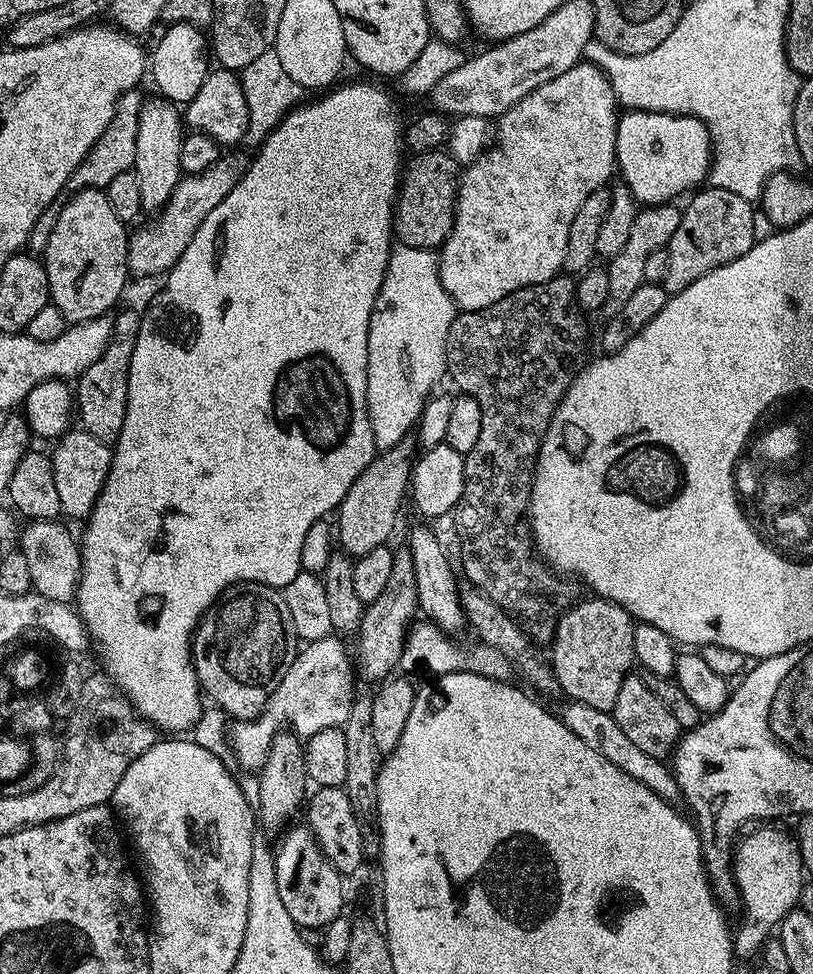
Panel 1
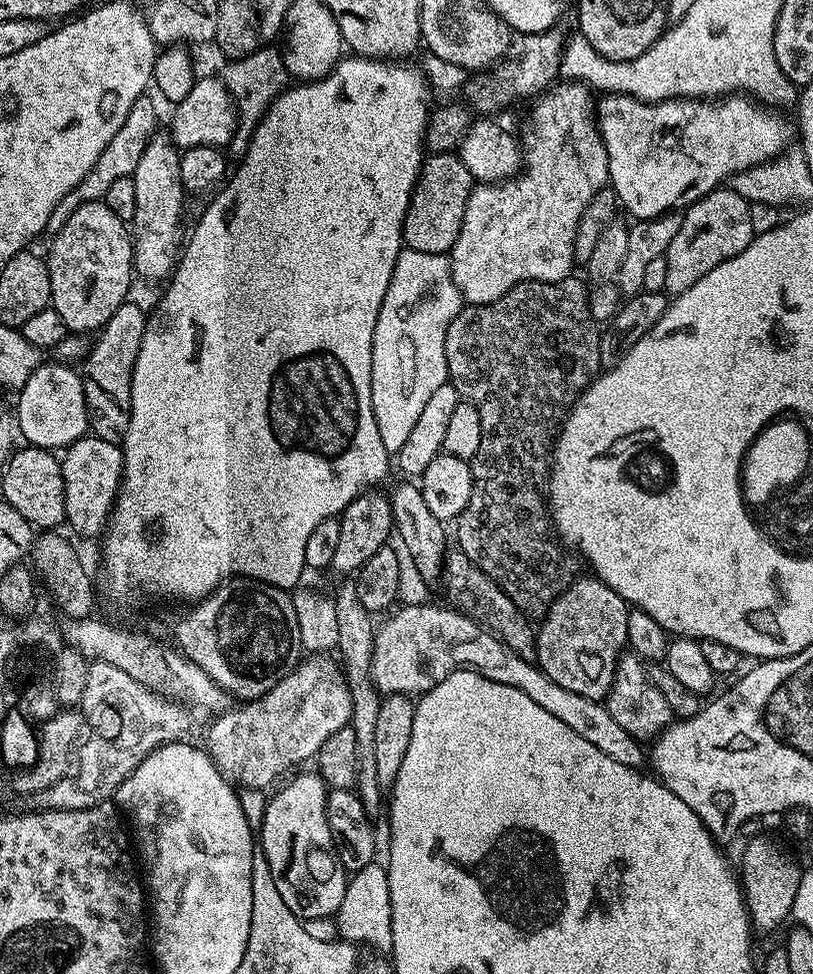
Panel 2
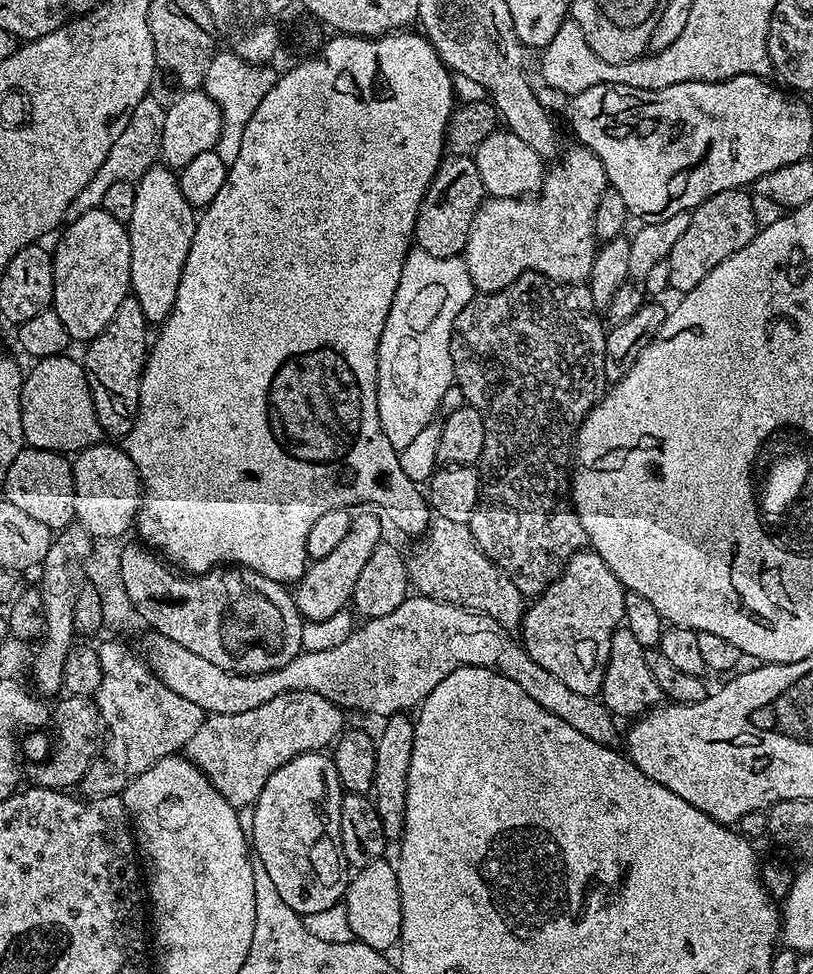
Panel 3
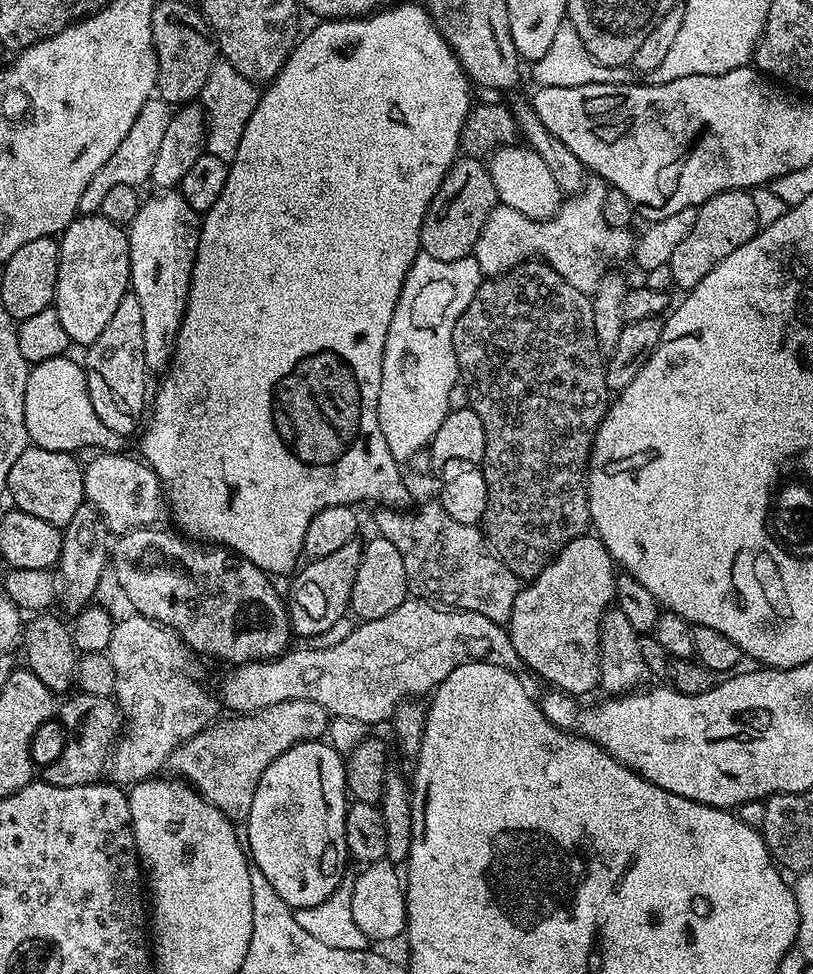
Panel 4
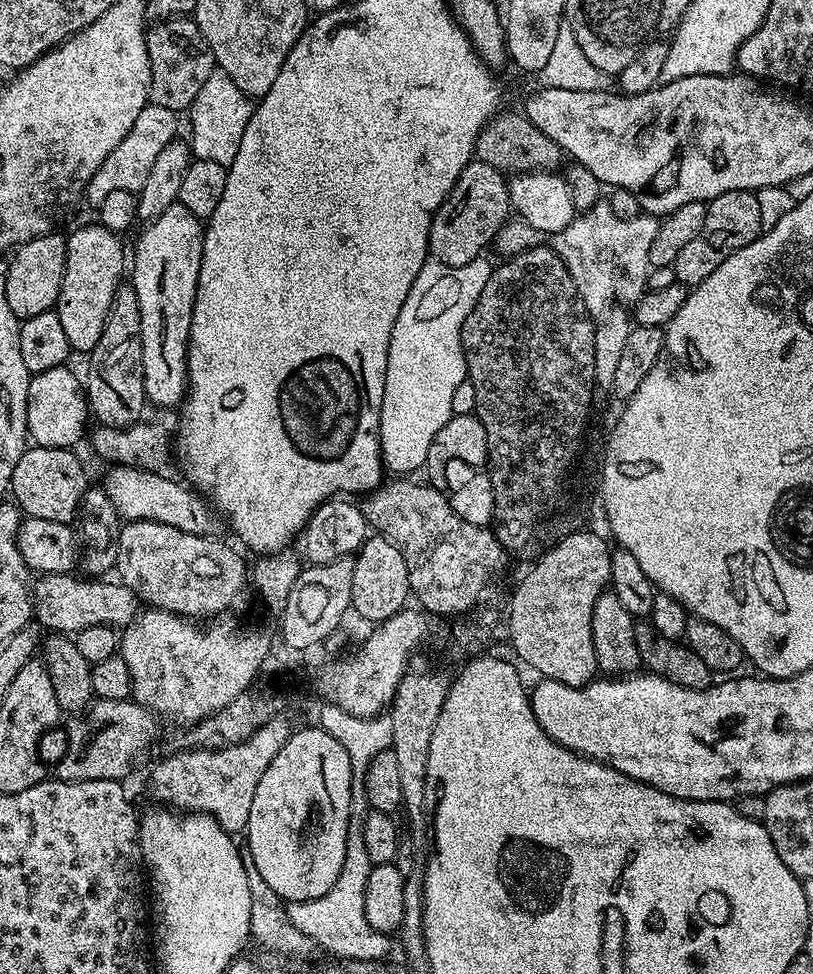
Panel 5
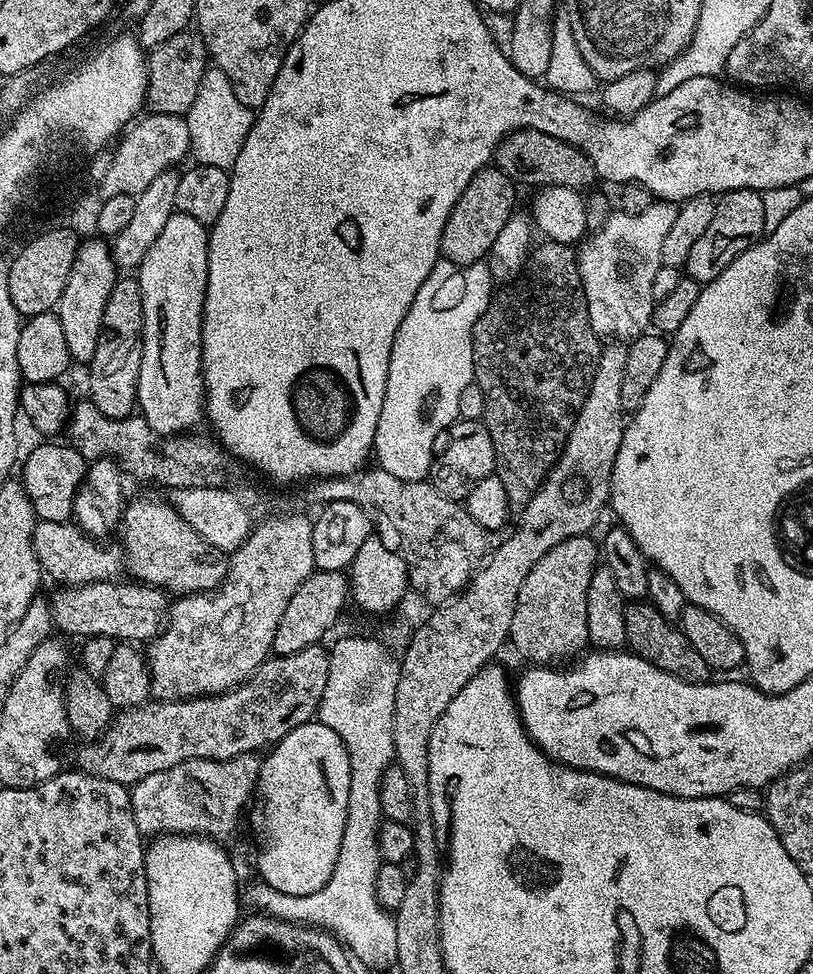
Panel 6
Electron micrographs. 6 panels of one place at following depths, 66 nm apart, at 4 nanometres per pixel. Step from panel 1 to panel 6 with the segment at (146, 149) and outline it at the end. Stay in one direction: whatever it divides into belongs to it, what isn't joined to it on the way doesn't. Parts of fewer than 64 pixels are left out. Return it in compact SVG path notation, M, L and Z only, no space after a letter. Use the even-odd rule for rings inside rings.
M173 212L162 234L154 238L154 246L146 250L138 269L142 286L142 310L144 311L144 349L138 378L136 402L139 415L161 438L188 434L199 420L205 419L204 367L202 366L202 314L208 289L208 234L209 229L198 218L190 218L181 212Z

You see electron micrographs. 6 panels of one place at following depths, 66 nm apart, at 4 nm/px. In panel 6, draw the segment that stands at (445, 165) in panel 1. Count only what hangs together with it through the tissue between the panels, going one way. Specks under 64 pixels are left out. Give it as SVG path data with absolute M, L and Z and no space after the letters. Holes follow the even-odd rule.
M489 166L483 168L478 174L474 174L474 178L470 178L470 186L466 186L466 190L462 190L462 198L458 198L454 210L450 210L450 218L446 218L446 226L442 230L440 242L441 257L449 260L451 264L461 266L481 263L491 252L494 238L498 238L502 226L506 226L508 219L517 211L516 191L518 191L517 185L501 168Z

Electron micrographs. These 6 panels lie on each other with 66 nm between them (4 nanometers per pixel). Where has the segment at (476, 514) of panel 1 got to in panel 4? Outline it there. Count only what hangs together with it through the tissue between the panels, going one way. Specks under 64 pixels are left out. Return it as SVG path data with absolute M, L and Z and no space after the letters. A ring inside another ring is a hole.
M527 260L525 264L519 264L510 269L509 272L503 272L501 276L494 276L485 279L480 285L480 291L476 293L476 297L470 302L470 306L458 318L458 322L454 326L454 350L458 358L458 366L460 367L460 380L467 384L469 388L470 407L478 414L478 418L482 418L482 426L486 426L486 450L484 451L484 459L482 461L482 471L486 478L486 490L488 491L488 501L486 502L486 510L482 521L482 531L484 537L488 539L488 543L493 552L499 556L503 564L515 576L520 577L521 581L527 582L535 578L545 566L556 557L559 552L564 549L564 545L568 544L574 538L579 536L589 535L590 521L588 519L588 490L586 487L586 469L588 466L588 457L592 451L592 440L596 436L598 426L604 420L604 415L608 412L610 403L610 393L606 386L606 360L602 355L598 346L598 338L594 334L594 314L592 313L592 301L587 295L578 290L574 290L574 286L570 286L570 282L566 282L566 278L562 278L562 274L558 274L558 270L554 270L551 266L544 263L543 260Z

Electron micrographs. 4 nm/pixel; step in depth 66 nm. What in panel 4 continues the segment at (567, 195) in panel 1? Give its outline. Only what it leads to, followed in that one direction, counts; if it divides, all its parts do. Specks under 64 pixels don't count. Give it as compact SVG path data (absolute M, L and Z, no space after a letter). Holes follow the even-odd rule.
M599 178L589 179L576 195L569 195L563 201L560 210L549 220L535 220L527 217L526 214L519 213L518 210L508 207L497 206L488 216L488 221L482 226L482 234L478 234L478 242L474 249L474 255L481 273L485 277L491 278L501 276L503 272L509 272L514 266L525 264L527 260L543 260L544 263L558 270L574 290L591 294L596 291L598 282L602 282L605 272L609 271L619 260L624 260L633 255L634 236L628 228L612 228L606 222L602 214L602 206L606 206L606 194L609 185Z

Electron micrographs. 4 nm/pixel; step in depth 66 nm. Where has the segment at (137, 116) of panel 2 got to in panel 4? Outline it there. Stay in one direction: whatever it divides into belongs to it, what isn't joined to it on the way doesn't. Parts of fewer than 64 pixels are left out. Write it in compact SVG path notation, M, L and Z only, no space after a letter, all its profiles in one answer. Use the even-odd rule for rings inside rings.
M153 98L147 100L138 110L138 118L134 118L134 126L130 126L130 134L122 138L122 143L114 154L110 154L110 159L94 178L90 178L90 186L82 190L79 211L84 214L99 213L102 206L102 198L113 186L140 186L151 177L154 170L154 158L158 158L158 145L162 143L162 138L166 135L166 126L170 126L174 108L162 99Z

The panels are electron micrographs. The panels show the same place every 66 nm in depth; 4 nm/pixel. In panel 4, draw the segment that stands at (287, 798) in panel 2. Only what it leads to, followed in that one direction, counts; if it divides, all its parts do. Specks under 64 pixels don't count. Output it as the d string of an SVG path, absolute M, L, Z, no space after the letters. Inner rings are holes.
M323 739L307 740L274 758L254 790L254 802L246 821L246 848L251 863L262 870L282 901L293 910L326 902L326 898L345 883L344 867L350 864L346 846L346 814L350 797L344 762L345 757Z

